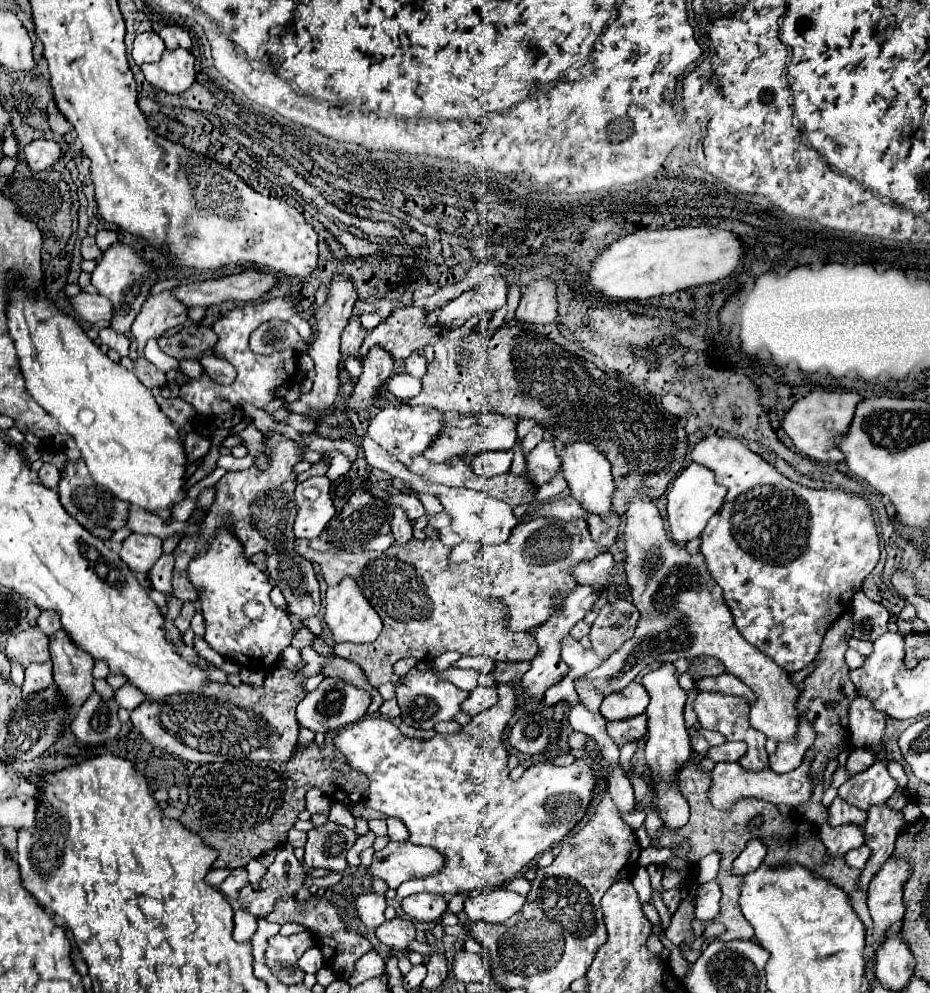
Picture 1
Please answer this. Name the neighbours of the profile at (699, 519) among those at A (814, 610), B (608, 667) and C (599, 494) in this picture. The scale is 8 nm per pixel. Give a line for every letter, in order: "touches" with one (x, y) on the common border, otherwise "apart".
A: touches (717, 483)
B: touches (673, 538)
C: apart

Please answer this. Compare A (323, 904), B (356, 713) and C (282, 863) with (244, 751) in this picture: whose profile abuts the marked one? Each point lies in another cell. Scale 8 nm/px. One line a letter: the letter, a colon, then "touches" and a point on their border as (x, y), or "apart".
A: apart
B: touches (296, 709)
C: apart

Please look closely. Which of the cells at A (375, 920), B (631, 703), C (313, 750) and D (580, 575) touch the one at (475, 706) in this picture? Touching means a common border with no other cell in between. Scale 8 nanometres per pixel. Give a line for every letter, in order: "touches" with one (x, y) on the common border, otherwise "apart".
A: apart
B: apart
C: apart
D: apart

